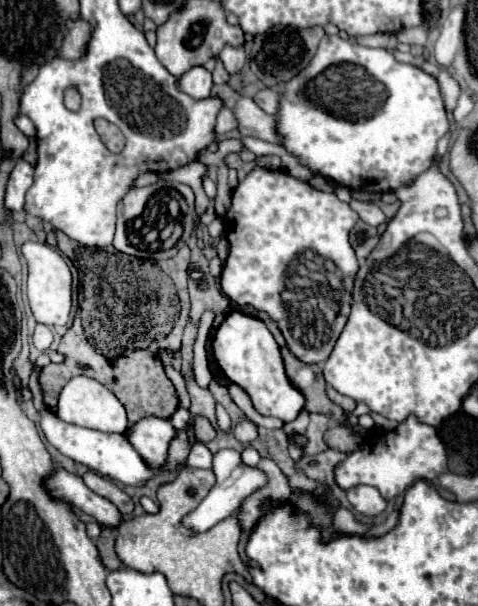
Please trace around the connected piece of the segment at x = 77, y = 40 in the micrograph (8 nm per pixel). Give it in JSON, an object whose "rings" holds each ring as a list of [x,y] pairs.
{"rings":[[[77,20],[77,22],[69,22],[67,28],[69,28],[69,34],[63,40],[59,56],[61,58],[69,58],[69,60],[81,58],[83,56],[83,48],[89,42],[91,26],[85,20]]]}

